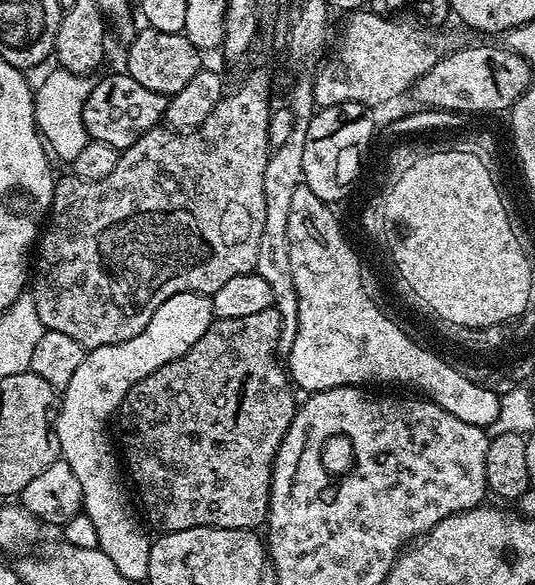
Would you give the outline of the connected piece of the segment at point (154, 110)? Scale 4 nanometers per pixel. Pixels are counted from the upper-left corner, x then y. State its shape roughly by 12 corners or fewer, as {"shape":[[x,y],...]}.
{"shape":[[126,71],[85,98],[88,137],[120,150],[160,127],[168,97]]}

